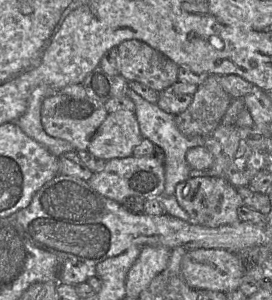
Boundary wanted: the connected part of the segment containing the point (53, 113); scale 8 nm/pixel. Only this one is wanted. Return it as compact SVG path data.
M65 94L46 97L41 107L41 122L45 132L55 138L68 141L76 152L87 150L97 129L108 115L103 103L90 97L77 98Z

